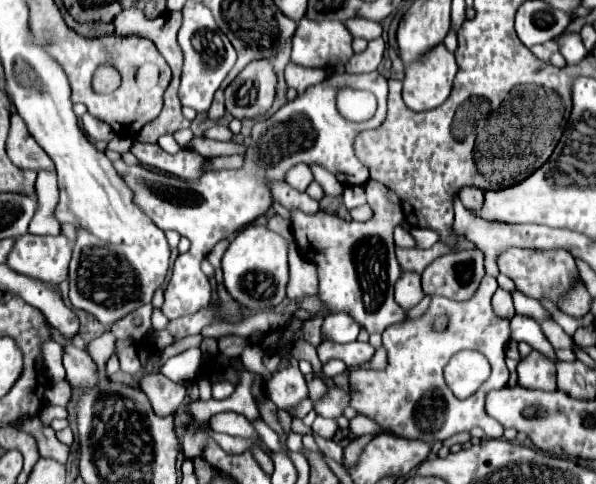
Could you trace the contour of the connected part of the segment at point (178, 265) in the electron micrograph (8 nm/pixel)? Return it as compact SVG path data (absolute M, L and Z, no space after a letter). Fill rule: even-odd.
M344 72L332 76L320 84L310 86L302 96L284 104L268 120L254 124L246 162L240 170L210 170L198 182L178 180L170 174L162 174L140 164L128 166L122 160L114 160L116 172L128 184L134 196L134 204L162 230L174 230L180 236L186 236L192 246L186 254L180 254L172 268L172 278L164 292L162 312L166 318L176 320L180 316L192 316L204 310L210 304L210 282L202 272L200 264L210 254L216 242L236 234L240 228L264 214L272 204L272 194L266 186L266 180L284 180L288 168L298 162L304 164L322 164L338 176L344 186L358 186L368 180L368 168L354 154L354 140L366 128L378 128L386 118L386 94L388 80L380 72L351 75ZM350 87L356 90L372 92L378 98L376 114L366 122L346 120L336 106L338 90Z

